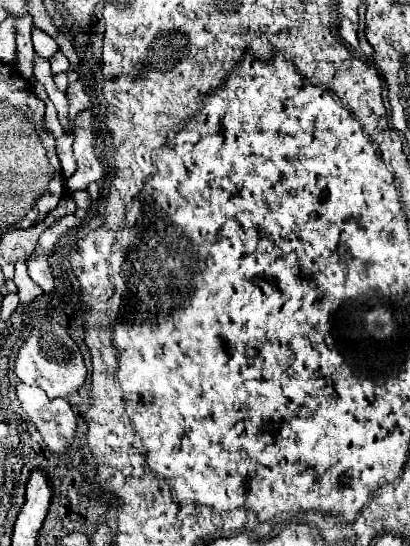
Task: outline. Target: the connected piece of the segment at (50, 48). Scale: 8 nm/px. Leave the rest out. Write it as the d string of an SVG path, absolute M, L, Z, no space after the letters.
M32 29L32 41L34 41L34 49L36 53L40 53L44 59L50 59L56 51L58 51L58 45L52 37L48 37L44 31L40 29Z

